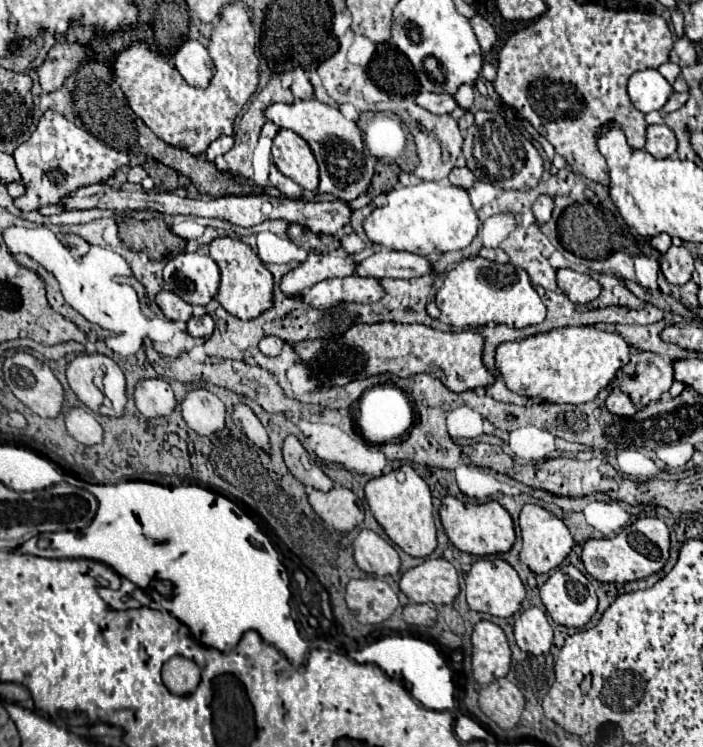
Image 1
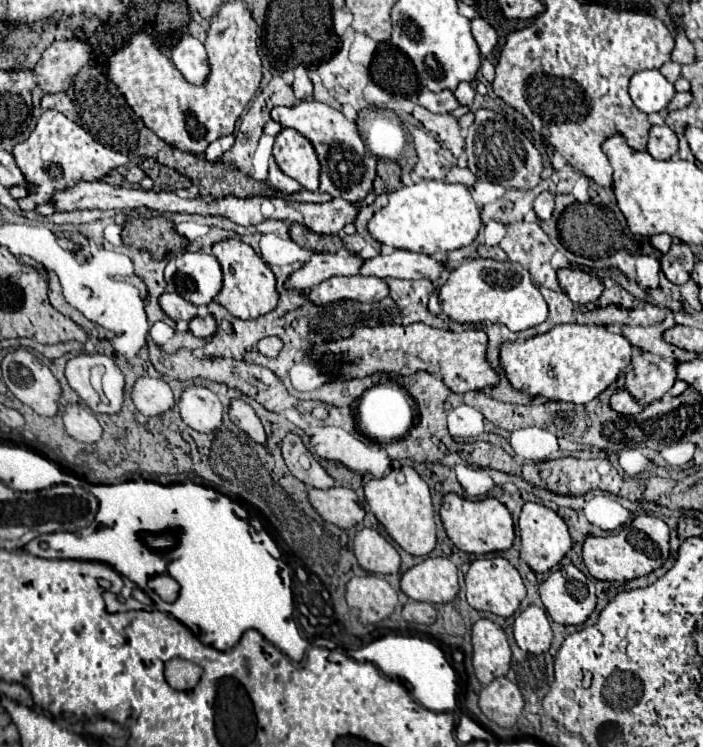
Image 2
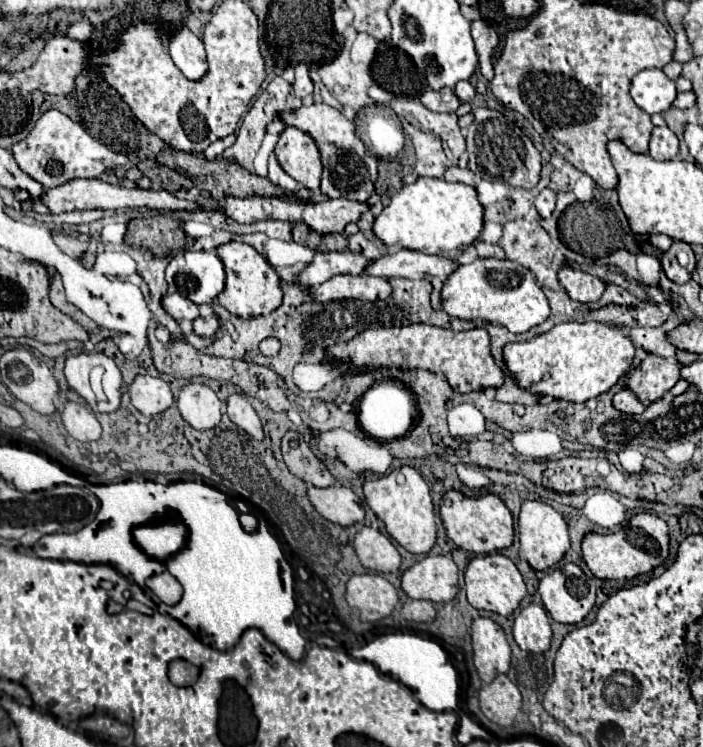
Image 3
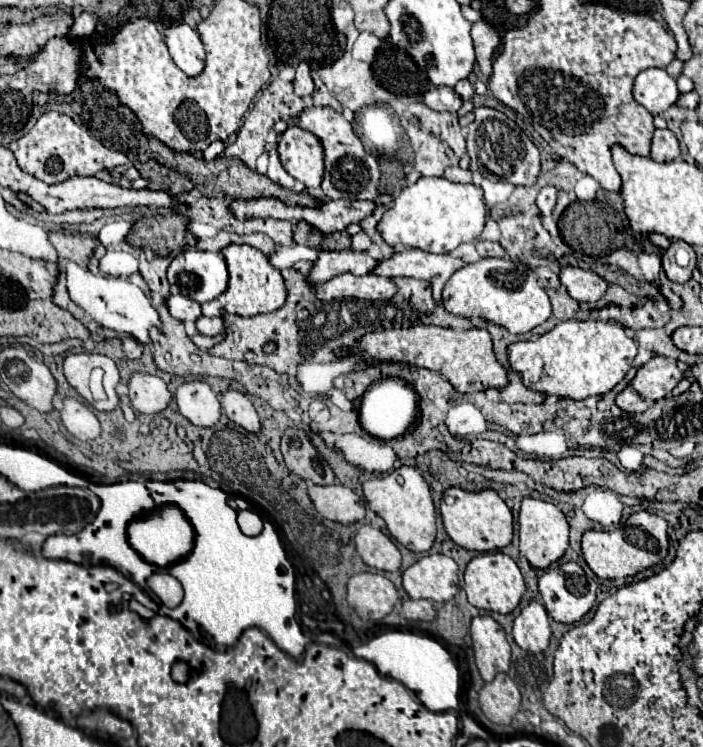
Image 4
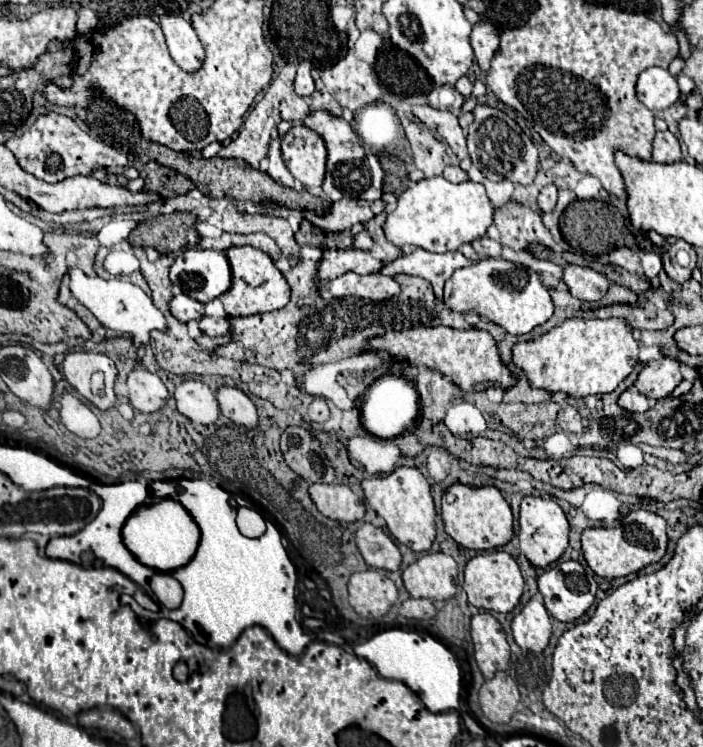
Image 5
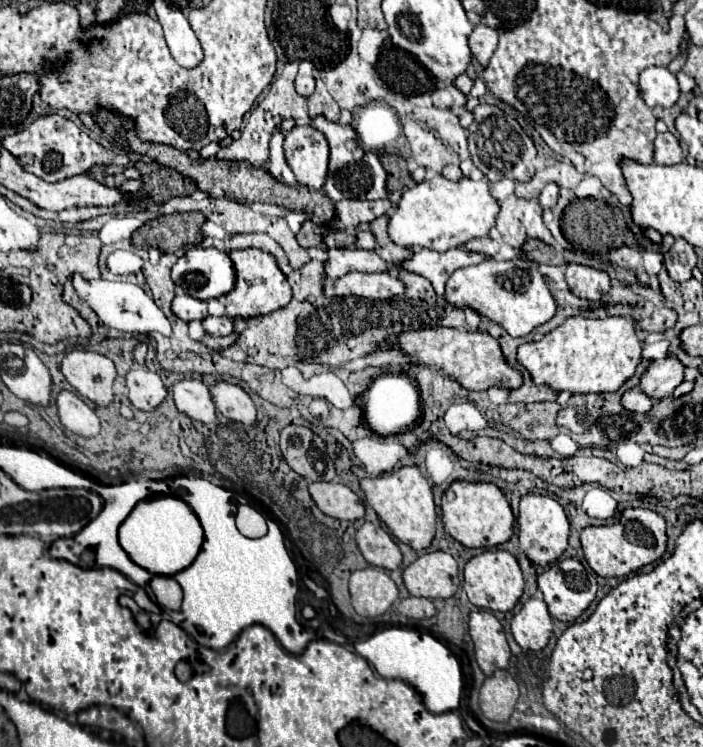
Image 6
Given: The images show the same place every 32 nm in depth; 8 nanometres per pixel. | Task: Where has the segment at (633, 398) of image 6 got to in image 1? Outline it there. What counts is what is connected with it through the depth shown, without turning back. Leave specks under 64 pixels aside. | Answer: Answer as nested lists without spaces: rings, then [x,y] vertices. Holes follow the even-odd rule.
[[[614,388],[614,392],[608,396],[606,408],[618,416],[632,416],[634,412],[638,412],[638,408],[632,404],[632,398],[618,388]]]

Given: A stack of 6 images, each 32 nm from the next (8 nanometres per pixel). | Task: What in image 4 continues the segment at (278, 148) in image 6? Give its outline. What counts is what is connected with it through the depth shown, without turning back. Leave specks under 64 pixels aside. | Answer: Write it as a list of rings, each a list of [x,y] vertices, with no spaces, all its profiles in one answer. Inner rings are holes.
[[[274,144],[274,146],[272,146],[272,150],[270,150],[268,178],[270,178],[272,182],[276,182],[276,184],[280,184],[280,186],[288,188],[288,190],[296,190],[296,192],[300,192],[300,190],[304,188],[304,186],[302,186],[298,180],[294,180],[294,178],[288,174],[288,170],[280,164],[280,156],[278,156],[278,152],[276,152],[276,144]]]

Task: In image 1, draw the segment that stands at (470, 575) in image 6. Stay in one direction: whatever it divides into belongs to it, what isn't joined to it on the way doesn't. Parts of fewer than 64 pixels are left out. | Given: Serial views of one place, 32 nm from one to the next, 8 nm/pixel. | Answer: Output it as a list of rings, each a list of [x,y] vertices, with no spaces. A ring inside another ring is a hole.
[[[502,558],[476,560],[470,572],[466,574],[466,600],[468,600],[468,606],[476,612],[488,612],[492,616],[510,618],[514,612],[518,612],[524,596],[526,596],[526,588],[518,572]]]

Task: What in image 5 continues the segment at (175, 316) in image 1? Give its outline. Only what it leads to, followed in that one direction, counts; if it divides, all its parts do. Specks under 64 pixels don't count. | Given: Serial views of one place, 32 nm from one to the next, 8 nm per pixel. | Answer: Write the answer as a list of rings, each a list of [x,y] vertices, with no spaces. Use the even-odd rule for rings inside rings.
[[[178,294],[172,298],[170,302],[170,312],[182,320],[182,322],[190,322],[190,320],[200,320],[204,316],[204,304],[200,304],[198,300],[192,300],[190,296]]]

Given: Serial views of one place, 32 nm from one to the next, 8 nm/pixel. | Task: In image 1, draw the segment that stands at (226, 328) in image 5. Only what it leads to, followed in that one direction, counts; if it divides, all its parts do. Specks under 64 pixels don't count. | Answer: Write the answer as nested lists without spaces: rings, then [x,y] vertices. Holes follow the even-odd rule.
[[[208,314],[202,318],[190,318],[186,332],[196,338],[208,338],[214,332],[214,320]]]

